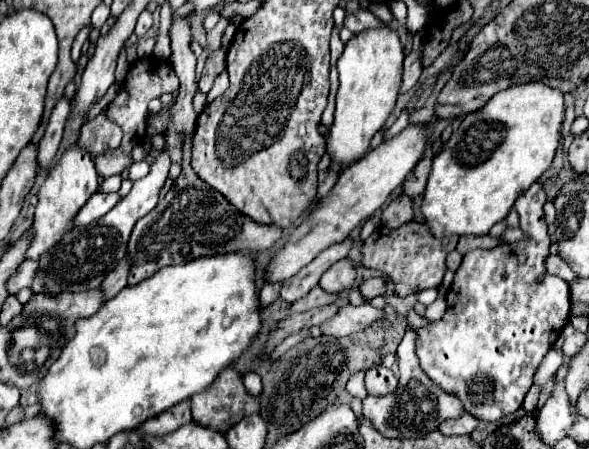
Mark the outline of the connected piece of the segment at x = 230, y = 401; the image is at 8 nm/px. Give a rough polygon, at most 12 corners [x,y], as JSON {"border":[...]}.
{"border":[[222,369],[192,397],[192,419],[226,433],[234,414],[258,413],[242,375]]}

